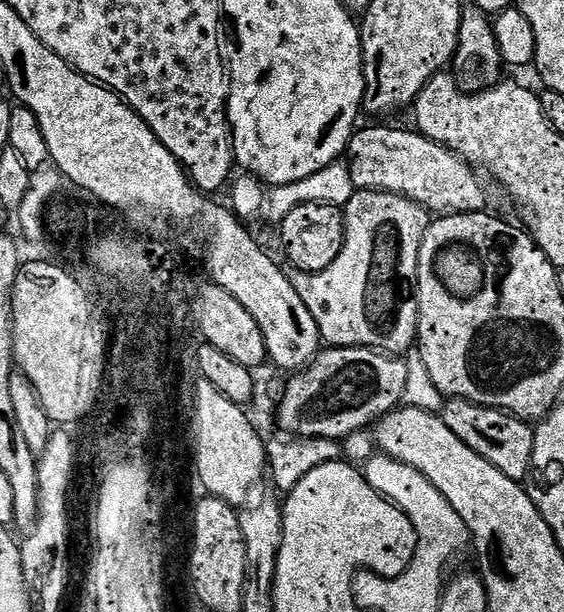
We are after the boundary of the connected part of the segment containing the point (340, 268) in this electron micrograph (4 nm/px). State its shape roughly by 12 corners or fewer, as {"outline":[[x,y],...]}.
{"outline":[[366,189],[286,268],[326,346],[408,354],[431,214]]}

